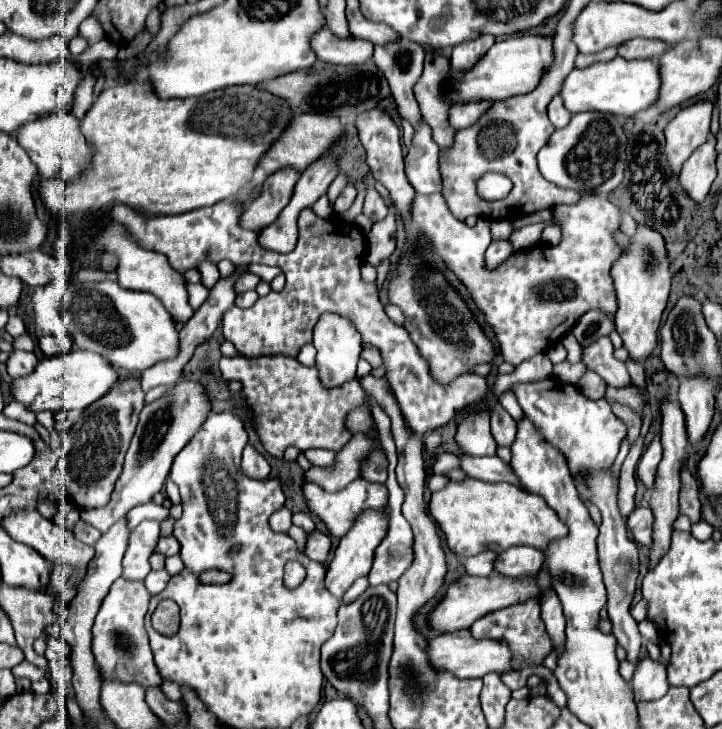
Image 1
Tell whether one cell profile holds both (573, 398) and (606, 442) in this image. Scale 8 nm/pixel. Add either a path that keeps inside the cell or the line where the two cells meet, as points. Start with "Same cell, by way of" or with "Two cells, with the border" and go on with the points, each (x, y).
Same cell, by way of (575, 431)

